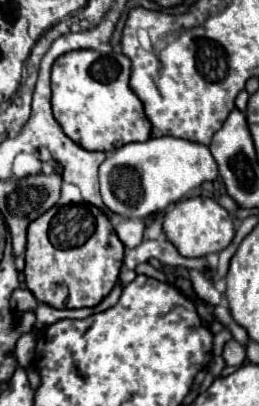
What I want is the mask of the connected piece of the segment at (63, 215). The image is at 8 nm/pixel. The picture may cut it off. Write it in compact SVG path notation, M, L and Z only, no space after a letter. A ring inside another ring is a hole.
M89 203L51 207L27 229L27 261L25 261L25 283L37 301L57 309L79 309L97 307L119 281L119 269L123 265L123 243L119 241L113 225L105 213Z

